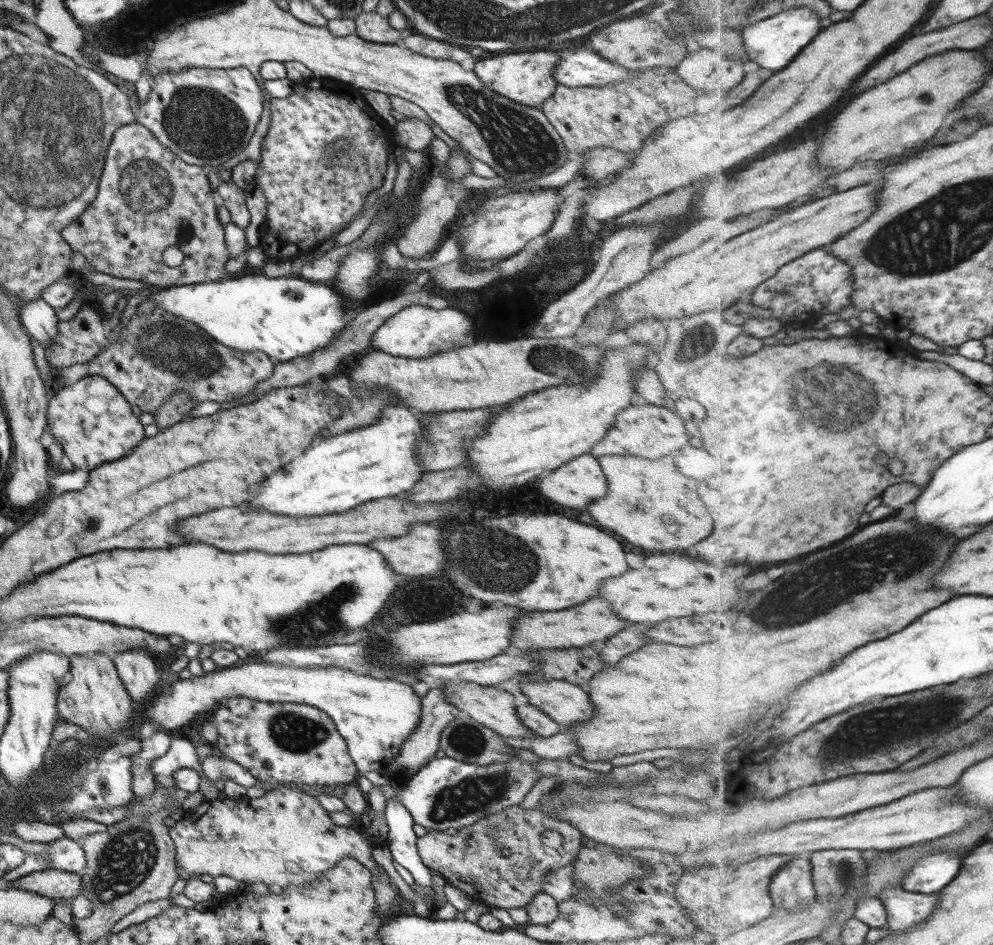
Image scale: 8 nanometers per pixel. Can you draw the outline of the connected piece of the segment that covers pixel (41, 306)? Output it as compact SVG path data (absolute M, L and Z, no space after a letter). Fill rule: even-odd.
M39 299L18 305L19 317L28 334L36 338L43 348L49 348L58 334L59 320L56 309Z

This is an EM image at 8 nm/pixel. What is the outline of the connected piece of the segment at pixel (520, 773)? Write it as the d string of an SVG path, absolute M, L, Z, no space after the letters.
M526 748L518 749L513 754L513 759L489 765L473 765L446 756L432 758L416 775L408 778L404 789L396 791L390 785L380 788L388 799L398 797L416 824L439 834L447 828L470 826L505 808L521 805L524 797L541 778L533 767L539 760L540 756Z

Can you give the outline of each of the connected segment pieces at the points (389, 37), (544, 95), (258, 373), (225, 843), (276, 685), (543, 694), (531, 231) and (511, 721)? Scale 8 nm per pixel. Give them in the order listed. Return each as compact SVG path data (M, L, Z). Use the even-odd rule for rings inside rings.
M362 11L355 18L356 32L360 38L376 44L395 44L402 41L400 31L388 23L388 17L375 11Z
M550 49L504 53L495 57L478 59L472 69L480 80L498 94L514 102L538 107L548 100L557 89L558 82L553 75L557 64L561 61L560 52Z
M156 308L142 316L135 314L126 329L121 328L121 321L115 331L109 331L107 346L97 354L94 360L88 362L90 376L103 376L108 379L132 405L136 404L143 412L153 413L164 404L175 392L189 392L195 402L214 400L214 402L232 402L242 398L255 389L263 380L273 375L275 365L270 357L263 352L238 352L216 342L207 332L202 331L191 322L176 318L165 310Z
M277 785L262 797L251 799L241 797L238 802L229 799L205 799L202 804L192 810L186 810L181 821L170 828L176 849L176 868L179 878L190 880L194 874L231 876L245 883L262 882L267 886L307 886L319 876L323 876L344 857L356 857L370 872L379 870L372 849L376 845L367 839L367 829L357 825L339 825L333 821L328 811L320 806L317 797L312 797L300 790Z
M254 662L244 664L238 668L220 668L203 677L192 676L191 680L180 679L166 692L165 688L158 688L156 699L142 712L142 722L154 723L166 732L188 726L202 714L212 714L220 706L220 700L237 696L245 696L266 703L295 703L311 710L318 708L334 722L337 731L347 742L347 751L357 766L358 774L381 771L387 760L394 759L401 751L404 741L415 731L420 723L421 698L411 688L411 682L404 679L376 679L369 675L335 668L292 668L272 663Z
M548 680L520 682L519 686L521 692L529 698L528 704L542 710L562 728L576 725L576 723L584 723L594 717L594 704L590 702L589 695L579 685L564 680Z
M533 188L514 193L505 190L502 196L486 200L476 210L463 216L464 225L456 234L463 252L462 261L465 265L476 259L500 262L514 256L530 240L544 235L552 227L562 201L564 198L553 188Z
M442 682L444 692L450 704L454 704L460 712L466 712L476 723L482 724L485 728L497 732L501 736L514 738L535 738L535 732L520 724L520 718L515 716L514 696L496 689L495 686L483 686L470 682L452 683Z

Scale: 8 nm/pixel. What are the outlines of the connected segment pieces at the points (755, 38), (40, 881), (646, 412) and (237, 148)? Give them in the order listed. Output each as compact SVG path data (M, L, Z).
M796 7L777 14L762 22L746 26L744 30L745 46L750 59L761 67L777 72L788 68L798 56L810 46L823 31L823 16L810 7Z
M48 869L19 877L14 881L13 887L56 900L77 897L82 892L83 884L77 873Z
M637 402L615 416L615 423L608 429L608 434L596 447L592 447L590 455L596 458L604 455L640 456L658 460L680 451L684 444L688 444L684 422L672 410L660 405Z
M190 67L178 72L168 71L154 75L148 99L138 103L135 122L148 128L160 144L175 152L187 164L208 169L223 165L248 146L264 112L262 104L264 104L262 89L249 68L224 70Z

